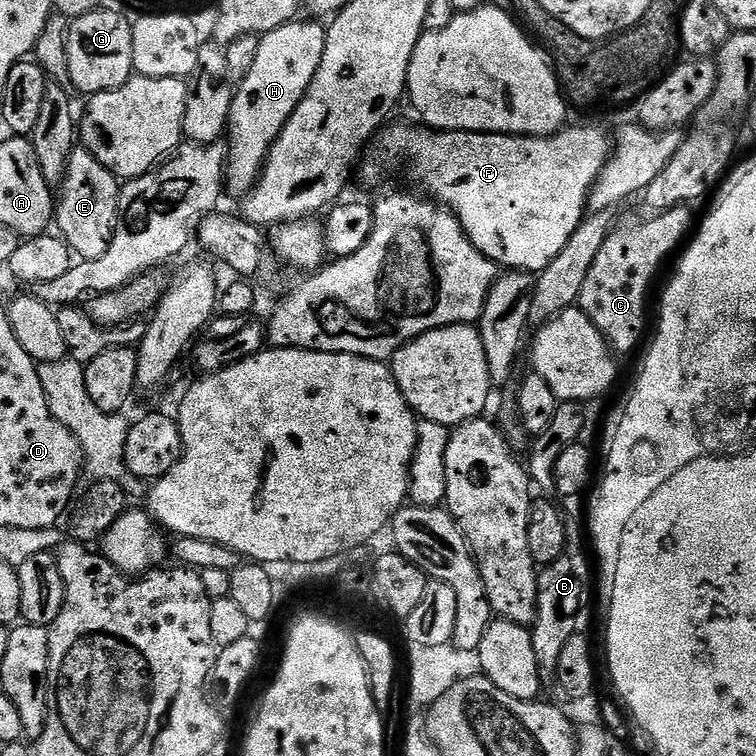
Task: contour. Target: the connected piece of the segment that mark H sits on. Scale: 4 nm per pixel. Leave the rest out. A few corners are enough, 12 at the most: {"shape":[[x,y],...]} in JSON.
{"shape":[[326,28],[263,33],[235,85],[227,195],[255,188],[322,62]]}

